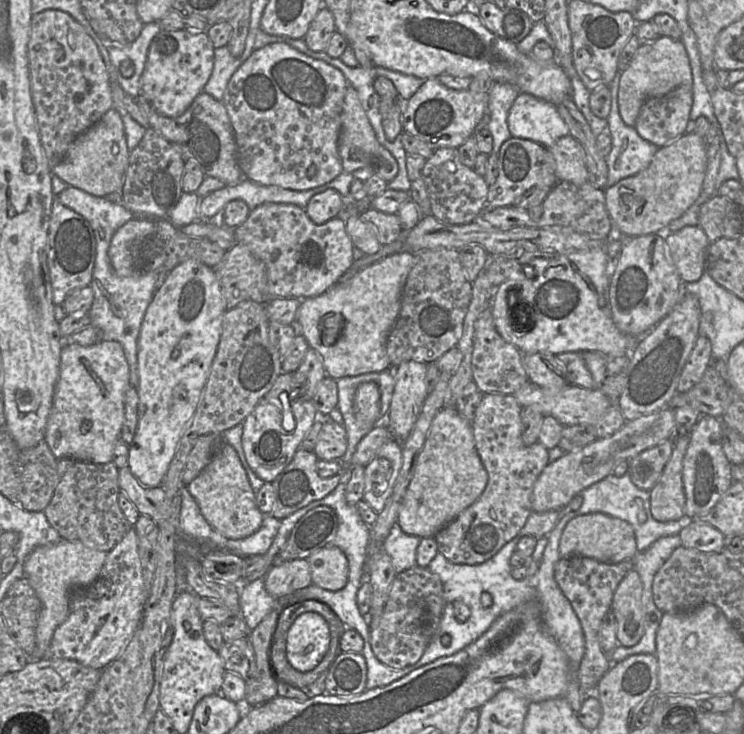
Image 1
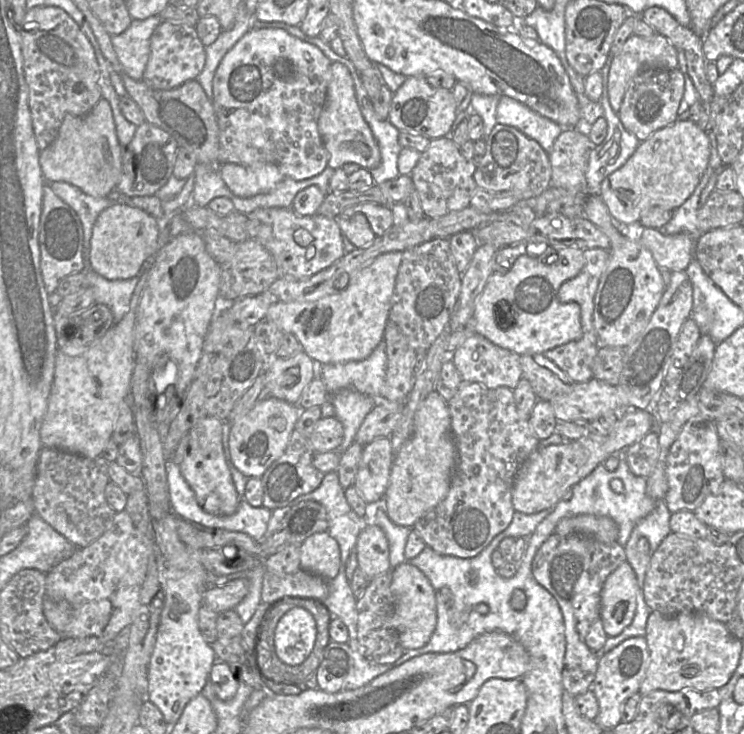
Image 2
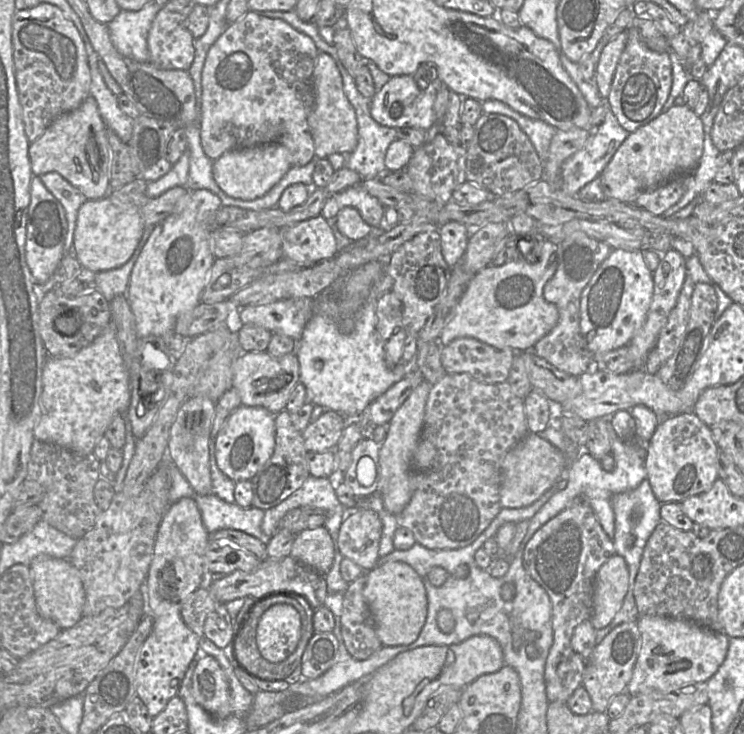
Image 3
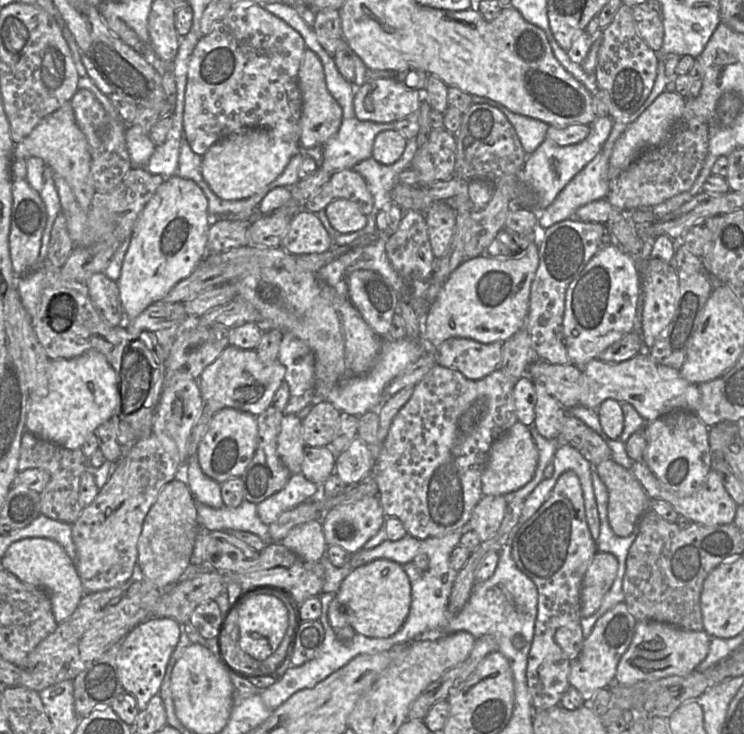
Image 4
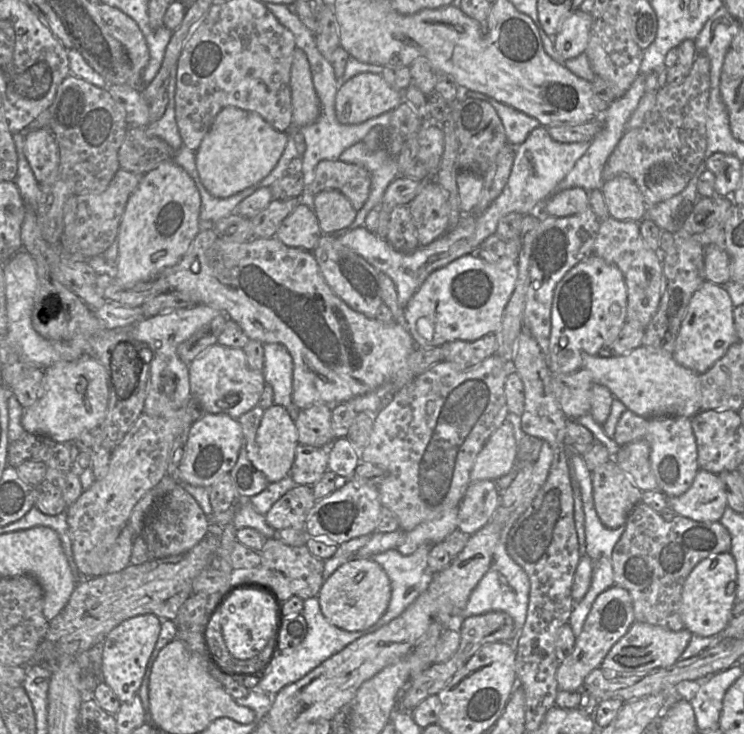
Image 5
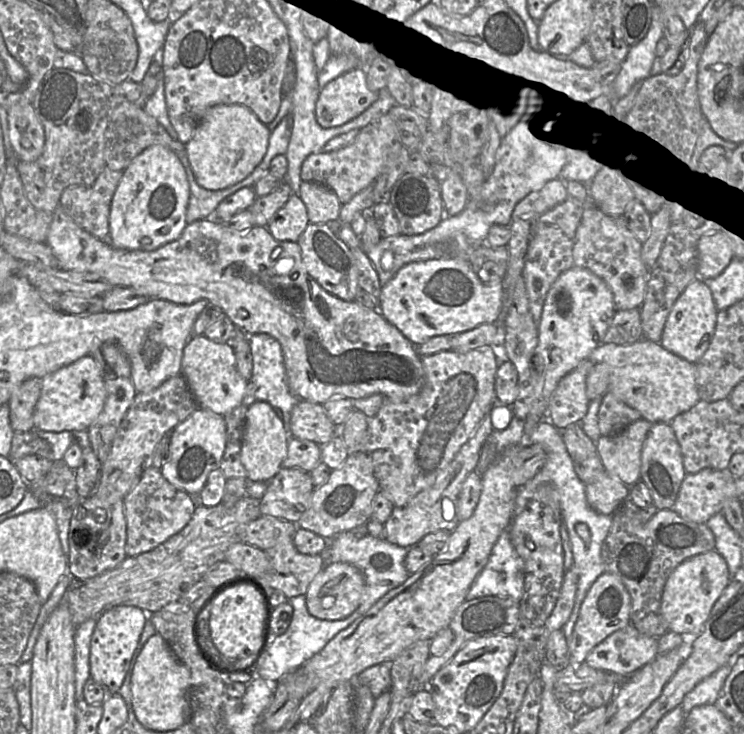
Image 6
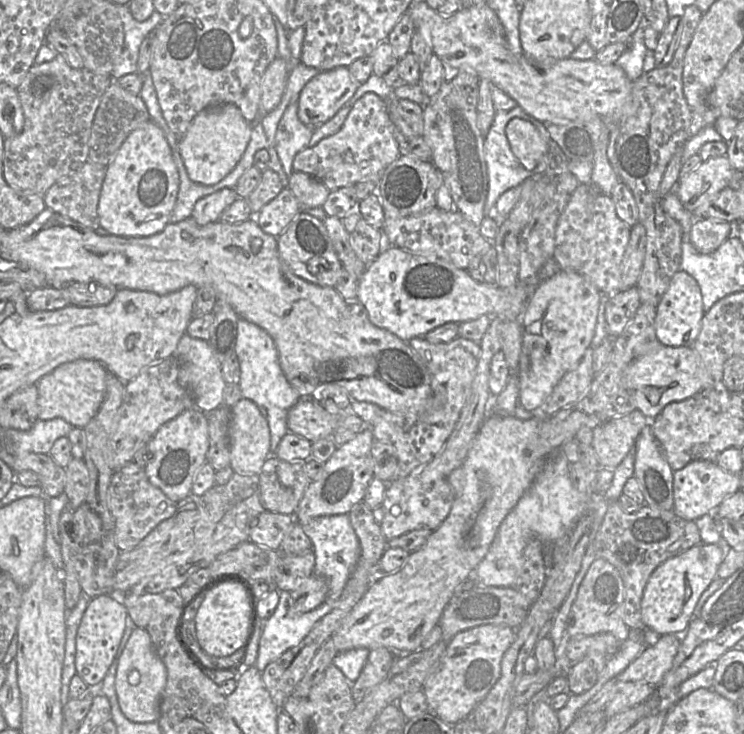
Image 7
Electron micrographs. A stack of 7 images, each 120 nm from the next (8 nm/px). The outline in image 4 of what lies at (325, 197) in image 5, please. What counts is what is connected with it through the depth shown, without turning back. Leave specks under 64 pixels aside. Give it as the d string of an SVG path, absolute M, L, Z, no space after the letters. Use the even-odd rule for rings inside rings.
M336 199L325 208L331 226L340 234L349 234L363 229L367 216L350 200Z

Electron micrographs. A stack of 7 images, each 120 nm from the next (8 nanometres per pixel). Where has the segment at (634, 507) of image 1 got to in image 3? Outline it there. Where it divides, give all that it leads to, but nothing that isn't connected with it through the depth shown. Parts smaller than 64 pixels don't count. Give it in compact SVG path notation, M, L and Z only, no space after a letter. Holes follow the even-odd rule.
M611 427L609 430L609 438L610 454L615 461L614 469L609 472L605 471L599 460L593 458L586 451L582 451L581 454L568 464L562 474L562 478L565 478L567 481L566 488L556 492L529 520L528 531L519 547L525 547L531 533L534 533L550 516L553 517L558 512L560 513L565 510L575 498L584 498L587 501L603 530L611 539L613 538L615 515L611 505L612 496L637 488L646 479L647 473L642 454L637 449L632 448L629 443L619 439Z

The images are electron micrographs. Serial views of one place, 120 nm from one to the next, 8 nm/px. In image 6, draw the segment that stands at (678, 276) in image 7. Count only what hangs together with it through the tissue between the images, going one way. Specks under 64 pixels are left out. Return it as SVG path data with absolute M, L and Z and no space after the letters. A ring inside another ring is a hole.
M702 278L695 279L685 288L669 313L660 344L683 359L693 364L697 363L710 345L718 311L710 288Z

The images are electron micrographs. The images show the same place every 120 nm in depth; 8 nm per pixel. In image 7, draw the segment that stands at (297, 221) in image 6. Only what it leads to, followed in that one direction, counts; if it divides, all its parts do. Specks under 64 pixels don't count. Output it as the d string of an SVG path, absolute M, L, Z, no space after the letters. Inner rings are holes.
M284 188L252 217L268 235L278 237L301 212L301 205L289 188Z

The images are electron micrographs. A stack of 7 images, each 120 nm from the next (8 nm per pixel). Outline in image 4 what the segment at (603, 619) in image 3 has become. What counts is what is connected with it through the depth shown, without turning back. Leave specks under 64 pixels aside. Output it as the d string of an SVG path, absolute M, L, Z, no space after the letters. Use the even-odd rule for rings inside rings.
M597 552L592 558L582 581L581 614L590 617L598 611L618 572L617 558L607 552Z

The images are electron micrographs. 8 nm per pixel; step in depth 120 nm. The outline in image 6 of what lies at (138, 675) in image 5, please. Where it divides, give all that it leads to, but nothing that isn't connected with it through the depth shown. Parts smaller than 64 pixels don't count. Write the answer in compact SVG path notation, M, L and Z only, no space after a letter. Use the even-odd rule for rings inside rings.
M115 606L96 619L90 644L90 677L108 693L117 694L130 668L148 614L134 606Z

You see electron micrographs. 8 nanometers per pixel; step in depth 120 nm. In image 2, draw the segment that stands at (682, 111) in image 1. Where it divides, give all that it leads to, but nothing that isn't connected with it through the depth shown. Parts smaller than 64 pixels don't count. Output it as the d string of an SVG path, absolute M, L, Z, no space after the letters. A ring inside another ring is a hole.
M679 68L670 70L643 69L630 82L617 116L624 127L640 142L654 132L678 120L679 105L684 95L685 79Z

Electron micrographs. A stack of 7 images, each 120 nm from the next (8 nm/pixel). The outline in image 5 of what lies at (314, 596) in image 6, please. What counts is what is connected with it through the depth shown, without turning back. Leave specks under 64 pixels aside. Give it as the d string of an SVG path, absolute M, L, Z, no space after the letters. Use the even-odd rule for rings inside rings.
M356 558L341 565L327 578L318 595L325 618L347 631L364 631L375 625L387 610L391 583L385 570L370 558Z

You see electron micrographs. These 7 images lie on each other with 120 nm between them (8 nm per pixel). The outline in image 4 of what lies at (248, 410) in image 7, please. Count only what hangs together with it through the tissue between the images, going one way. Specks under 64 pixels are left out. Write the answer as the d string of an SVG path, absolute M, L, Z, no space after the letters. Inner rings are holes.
M284 414L277 450L282 462L292 474L301 472L305 446L307 445L303 438L301 420L295 414Z

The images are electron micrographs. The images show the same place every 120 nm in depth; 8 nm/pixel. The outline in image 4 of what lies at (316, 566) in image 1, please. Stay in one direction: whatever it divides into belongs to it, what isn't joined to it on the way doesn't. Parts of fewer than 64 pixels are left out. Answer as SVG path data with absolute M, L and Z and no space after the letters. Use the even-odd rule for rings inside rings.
M320 519L294 527L281 543L298 556L310 561L321 561L328 546Z

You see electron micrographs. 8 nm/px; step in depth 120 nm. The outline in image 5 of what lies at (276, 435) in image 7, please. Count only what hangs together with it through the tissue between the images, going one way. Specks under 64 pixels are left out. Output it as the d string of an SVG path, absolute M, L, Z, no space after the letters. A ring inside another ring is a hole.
M264 343L265 381L273 389L274 404L284 408L295 406L292 401L293 359L279 343Z

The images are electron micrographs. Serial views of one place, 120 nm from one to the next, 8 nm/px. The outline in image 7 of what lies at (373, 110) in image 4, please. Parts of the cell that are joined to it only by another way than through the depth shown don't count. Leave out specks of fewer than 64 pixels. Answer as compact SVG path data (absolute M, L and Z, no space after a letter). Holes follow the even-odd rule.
M346 66L321 71L310 79L298 97L298 117L308 126L331 119L356 93L359 85Z

